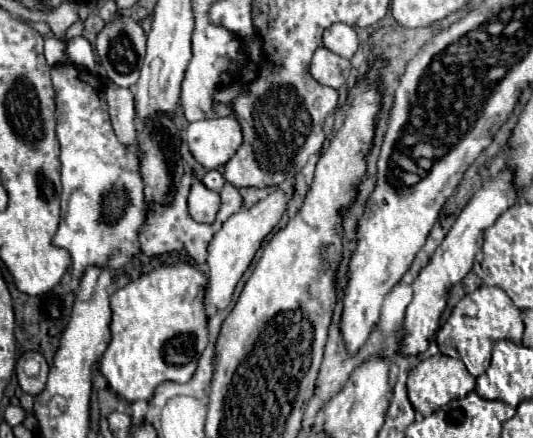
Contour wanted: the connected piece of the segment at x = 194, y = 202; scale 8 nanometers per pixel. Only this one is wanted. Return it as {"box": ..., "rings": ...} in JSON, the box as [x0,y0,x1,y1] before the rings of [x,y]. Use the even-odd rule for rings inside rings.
{"box":[187,180,221,224],"rings":[[[199,180],[193,182],[189,198],[187,198],[187,208],[189,208],[189,214],[191,214],[193,220],[211,224],[215,220],[215,216],[217,216],[219,206],[221,206],[221,202],[219,202],[217,192],[207,190],[203,186],[203,182],[199,182]]]}

